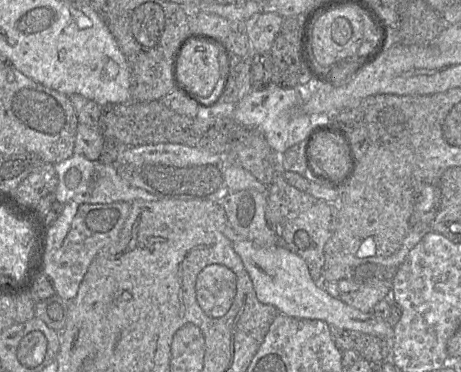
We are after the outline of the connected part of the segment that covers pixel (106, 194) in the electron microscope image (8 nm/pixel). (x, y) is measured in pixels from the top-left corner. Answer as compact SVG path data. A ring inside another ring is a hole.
M74 153L61 162L55 163L54 169L58 177L54 194L61 204L66 204L69 201L76 201L80 204L107 204L117 201L131 203L134 200L158 200L155 195L127 183L119 176L113 165L106 164L99 159L90 160Z

